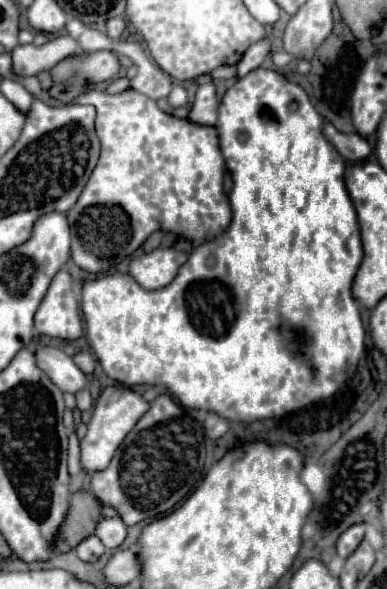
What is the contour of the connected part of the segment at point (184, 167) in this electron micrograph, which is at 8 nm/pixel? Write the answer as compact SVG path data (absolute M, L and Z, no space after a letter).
M134 89L118 95L90 91L78 99L96 107L96 133L102 145L98 165L94 167L76 205L66 213L72 229L72 259L78 267L90 273L108 271L114 263L118 263L118 255L132 255L156 229L174 231L192 239L194 245L200 245L226 229L230 223L230 205L222 189L226 169L214 127L204 127L188 119L172 117L160 111L154 99Z

